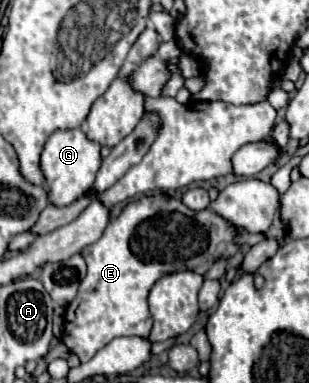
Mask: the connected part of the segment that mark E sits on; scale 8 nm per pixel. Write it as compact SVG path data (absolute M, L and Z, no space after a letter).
M164 194L142 196L124 206L122 214L114 218L104 230L102 238L82 250L82 256L88 264L88 274L80 284L76 300L68 306L64 318L64 334L62 342L68 346L72 354L80 358L80 362L88 362L100 348L104 348L110 340L120 336L140 336L146 338L152 328L152 316L148 312L148 292L154 282L166 274L182 272L182 270L200 270L206 262L214 262L216 258L232 256L240 246L234 242L238 230L226 222L220 214L212 210L192 212L176 198L168 198Z

